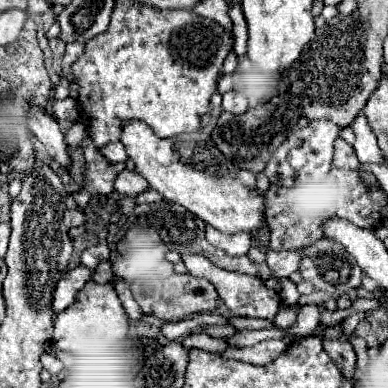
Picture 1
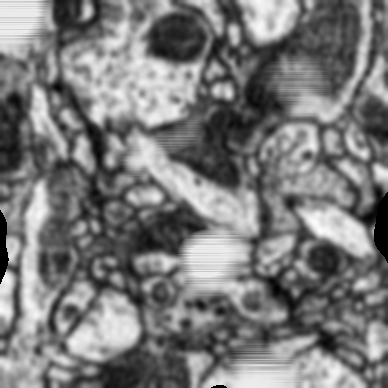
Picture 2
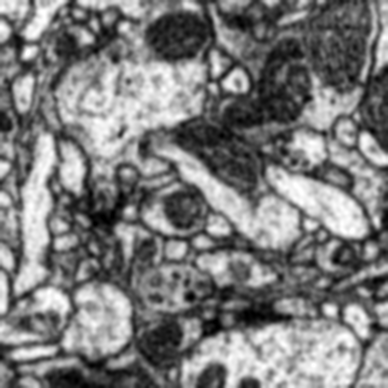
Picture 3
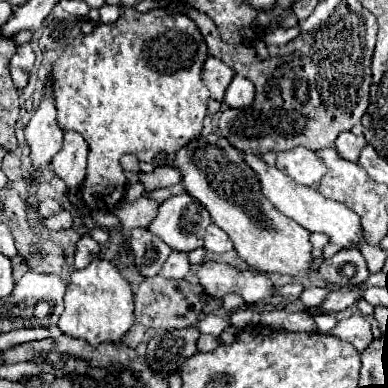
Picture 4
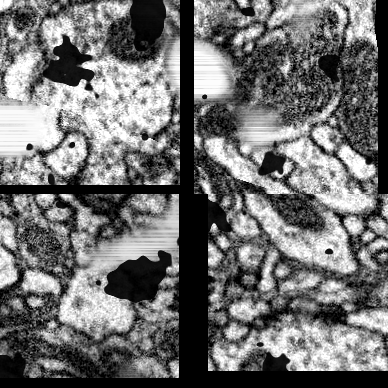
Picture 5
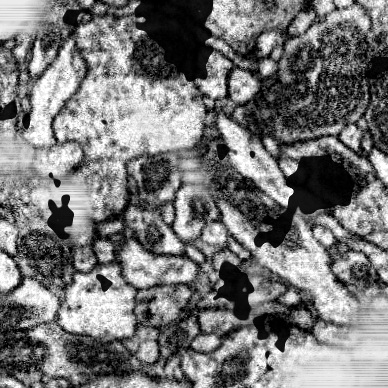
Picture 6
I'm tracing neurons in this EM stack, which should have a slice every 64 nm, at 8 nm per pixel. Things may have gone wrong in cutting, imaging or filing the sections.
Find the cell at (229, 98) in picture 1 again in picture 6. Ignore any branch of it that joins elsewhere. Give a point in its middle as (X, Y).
(243, 86)

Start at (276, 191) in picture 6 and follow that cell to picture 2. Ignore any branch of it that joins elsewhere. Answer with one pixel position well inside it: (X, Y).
(326, 222)

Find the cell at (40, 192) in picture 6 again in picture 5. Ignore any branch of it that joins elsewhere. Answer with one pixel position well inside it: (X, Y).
(45, 198)

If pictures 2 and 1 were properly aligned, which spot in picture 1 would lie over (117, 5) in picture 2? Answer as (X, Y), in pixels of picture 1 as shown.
(128, 15)

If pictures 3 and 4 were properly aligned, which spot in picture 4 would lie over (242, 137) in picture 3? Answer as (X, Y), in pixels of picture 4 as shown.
(243, 152)

